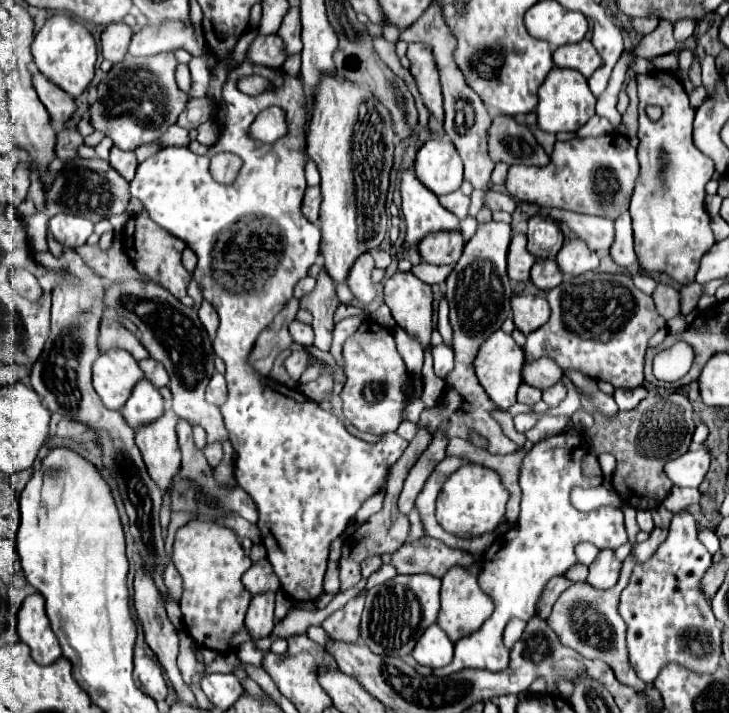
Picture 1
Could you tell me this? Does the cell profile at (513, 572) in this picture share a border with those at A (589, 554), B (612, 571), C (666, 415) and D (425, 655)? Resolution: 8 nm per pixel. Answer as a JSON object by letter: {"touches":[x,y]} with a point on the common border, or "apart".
{"A":{"touches":[583,542]},"B":{"touches":[607,549]},"C":{"touches":[586,440]},"D":{"touches":[449,662]}}

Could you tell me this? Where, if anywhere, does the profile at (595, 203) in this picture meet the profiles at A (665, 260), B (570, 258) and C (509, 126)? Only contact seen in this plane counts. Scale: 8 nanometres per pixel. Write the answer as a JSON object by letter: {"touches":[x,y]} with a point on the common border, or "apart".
{"A":{"touches":[637,179]},"B":"apart","C":{"touches":[532,165]}}

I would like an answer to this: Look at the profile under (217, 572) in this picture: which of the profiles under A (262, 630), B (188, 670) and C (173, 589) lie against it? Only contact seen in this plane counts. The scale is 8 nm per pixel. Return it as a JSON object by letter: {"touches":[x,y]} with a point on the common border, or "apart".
{"A":{"touches":[245,618]},"B":{"touches":[189,634]},"C":{"touches":[181,579]}}

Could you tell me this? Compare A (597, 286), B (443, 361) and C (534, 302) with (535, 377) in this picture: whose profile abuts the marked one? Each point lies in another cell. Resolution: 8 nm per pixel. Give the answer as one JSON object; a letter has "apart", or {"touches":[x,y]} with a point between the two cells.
{"A":{"touches":[548,358]},"B":"apart","C":"apart"}

